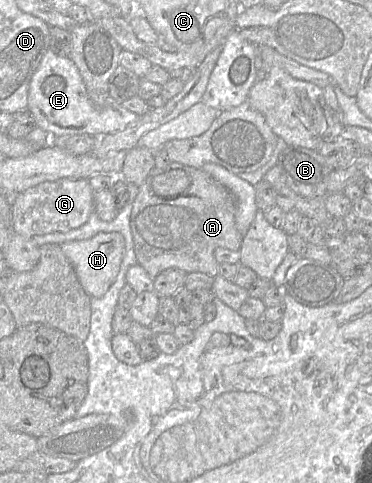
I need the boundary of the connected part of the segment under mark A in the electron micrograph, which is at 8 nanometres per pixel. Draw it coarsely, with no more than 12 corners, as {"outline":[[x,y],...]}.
{"outline":[[154,167],[130,217],[137,264],[215,278],[239,251],[232,193]]}

